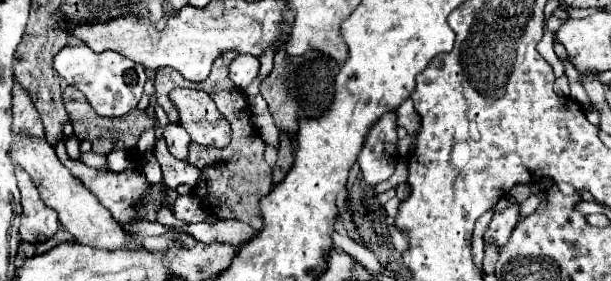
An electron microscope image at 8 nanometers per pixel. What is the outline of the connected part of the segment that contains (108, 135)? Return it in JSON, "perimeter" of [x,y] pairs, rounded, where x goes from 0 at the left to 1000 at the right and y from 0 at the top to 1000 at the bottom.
{"perimeter":[[[111,310],[105,331],[101,331],[101,345],[105,345],[105,374],[108,374],[108,395],[111,395],[111,409],[115,409],[115,438],[121,445],[121,466],[124,466],[124,488],[131,495],[131,502],[147,502],[151,509],[151,537],[154,537],[154,516],[183,516],[183,530],[173,530],[170,544],[177,544],[177,537],[213,537],[216,530],[216,544],[223,537],[223,509],[226,509],[226,488],[232,480],[232,466],[239,466],[239,459],[245,459],[249,452],[249,423],[236,402],[236,395],[229,395],[229,388],[219,388],[219,395],[213,395],[213,409],[203,409],[203,416],[193,416],[193,423],[173,423],[173,416],[164,416],[151,381],[147,381],[147,367],[141,367],[141,352],[137,352],[137,338],[128,324],[128,317],[121,317],[121,310]]]}

